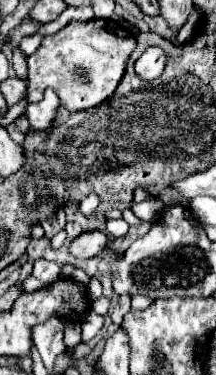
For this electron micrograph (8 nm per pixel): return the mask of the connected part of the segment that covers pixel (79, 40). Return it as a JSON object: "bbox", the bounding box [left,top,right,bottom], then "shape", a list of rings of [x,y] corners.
{"bbox":[28,19,136,111],"shape":[[[90,19],[90,21],[70,21],[66,27],[62,27],[58,33],[44,37],[42,45],[28,57],[28,101],[40,101],[46,87],[54,89],[60,97],[60,105],[68,111],[82,111],[90,109],[94,105],[100,105],[106,101],[118,87],[130,53],[136,47],[136,37],[132,31],[124,29],[120,23],[112,19]]]}

